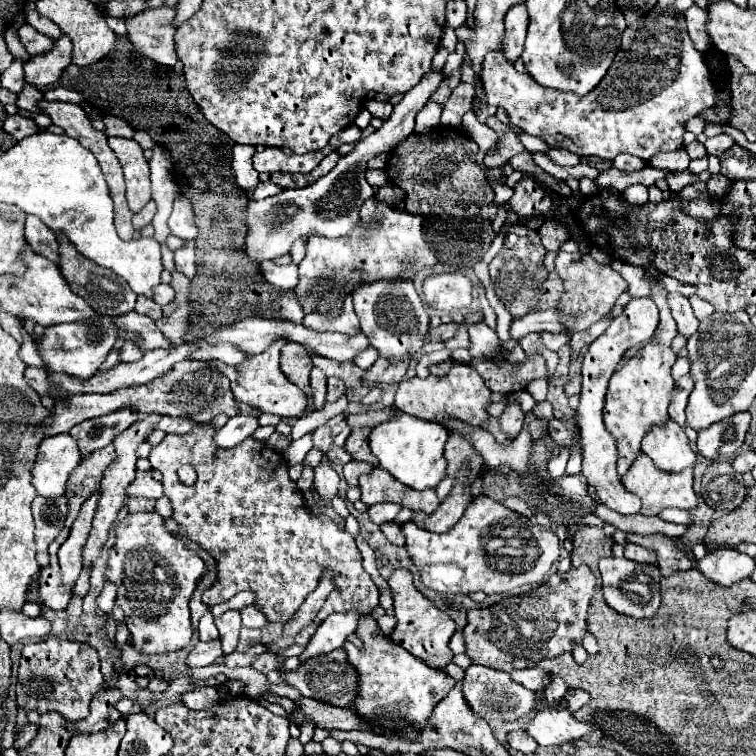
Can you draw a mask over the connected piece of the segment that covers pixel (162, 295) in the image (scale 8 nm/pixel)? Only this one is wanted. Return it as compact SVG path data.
M166 283L156 285L152 299L154 299L158 305L166 305L166 303L170 303L170 301L174 299L174 289L172 289L172 285L166 285Z

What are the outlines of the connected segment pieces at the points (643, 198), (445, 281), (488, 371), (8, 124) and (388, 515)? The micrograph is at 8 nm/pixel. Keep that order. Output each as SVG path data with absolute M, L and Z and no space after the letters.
M632 185L632 187L624 189L622 193L624 193L628 203L634 203L634 205L646 205L648 203L648 189L644 185Z
M464 273L430 275L424 279L424 301L440 311L466 309L472 301L472 281Z
M528 355L526 361L518 365L512 365L504 359L498 367L494 367L492 359L472 359L470 367L474 367L480 373L490 391L502 395L524 391L530 381L546 377L546 365L542 355Z
M8 115L6 121L4 121L4 131L14 135L18 141L28 137L28 135L34 135L40 131L40 127L30 119L30 117L24 117L24 115Z
M378 503L378 505L368 507L368 515L376 525L380 525L386 521L394 521L394 517L400 513L400 509L402 507L396 503Z

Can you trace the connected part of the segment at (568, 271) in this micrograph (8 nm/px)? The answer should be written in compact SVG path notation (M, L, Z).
M560 251L556 257L556 273L564 281L564 295L560 297L556 307L562 313L572 313L576 317L576 319L568 321L568 333L584 331L592 323L600 321L606 313L612 311L616 297L628 289L626 281L610 265L598 263L588 253L580 253L580 251L576 251L576 253L562 253Z

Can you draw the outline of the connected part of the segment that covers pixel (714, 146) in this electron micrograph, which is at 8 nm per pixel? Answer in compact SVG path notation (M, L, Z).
M722 133L722 135L716 135L716 137L712 137L712 139L706 139L706 151L710 153L710 155L720 155L720 153L724 153L726 149L730 149L730 147L734 147L736 145L736 139L732 137L732 135L728 135L728 133Z

